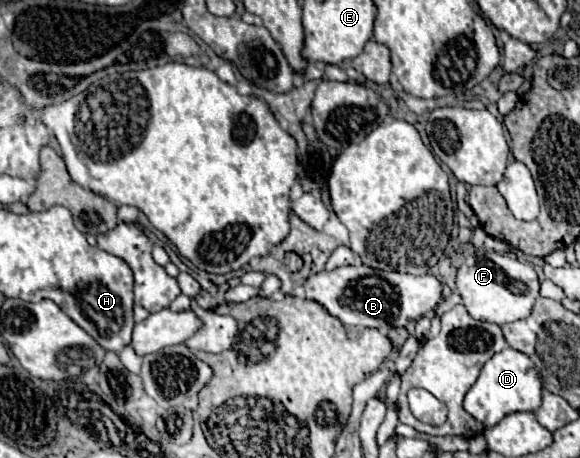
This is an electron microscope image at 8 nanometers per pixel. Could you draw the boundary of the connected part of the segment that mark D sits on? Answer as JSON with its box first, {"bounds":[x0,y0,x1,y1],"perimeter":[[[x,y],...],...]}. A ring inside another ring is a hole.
{"bounds":[464,348,542,428],"perimeter":[[[504,348],[494,354],[482,368],[476,384],[468,390],[464,408],[486,428],[496,426],[506,414],[512,412],[534,412],[542,404],[542,380],[534,362],[520,350]]]}

